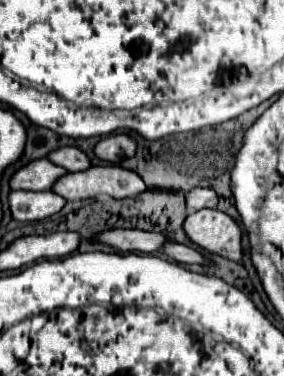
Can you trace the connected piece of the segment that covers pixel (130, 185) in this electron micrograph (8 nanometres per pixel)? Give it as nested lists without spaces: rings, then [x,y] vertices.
[[[90,167],[88,171],[70,173],[56,181],[52,187],[58,195],[66,195],[68,201],[88,199],[96,195],[110,195],[114,199],[138,197],[146,191],[142,177],[136,171],[124,167]]]

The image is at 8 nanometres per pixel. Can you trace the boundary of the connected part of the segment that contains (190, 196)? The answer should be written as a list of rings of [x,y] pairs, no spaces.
[[[192,189],[190,193],[186,193],[186,207],[188,213],[194,213],[198,209],[216,209],[218,205],[218,193],[212,189]]]

